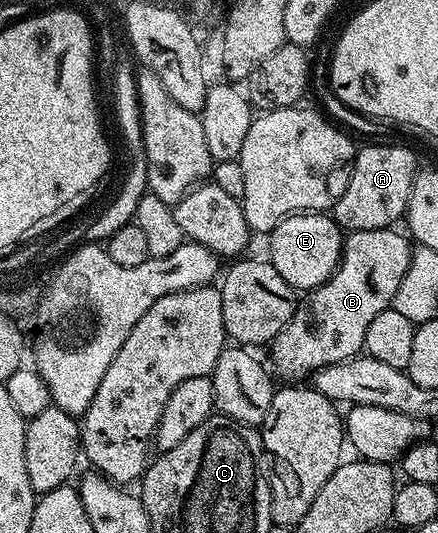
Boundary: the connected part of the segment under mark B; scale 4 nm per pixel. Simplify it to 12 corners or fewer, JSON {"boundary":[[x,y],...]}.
{"boundary":[[351,230],[338,269],[275,336],[273,369],[359,357],[412,242]]}

